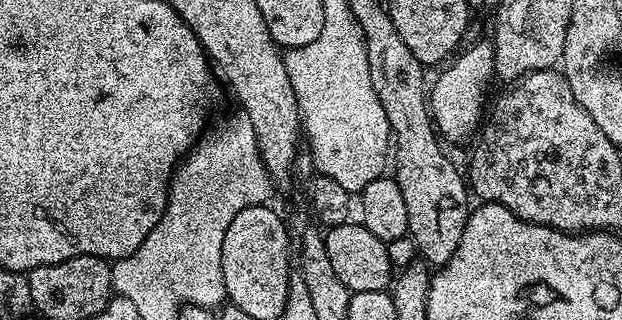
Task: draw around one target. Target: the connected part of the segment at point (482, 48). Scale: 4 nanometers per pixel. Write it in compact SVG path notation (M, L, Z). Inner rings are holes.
M489 39L482 40L479 44L472 45L463 56L455 55L441 69L443 72L439 74L438 81L435 84L433 81L428 92L428 107L438 135L447 145L458 144L479 131L484 120L482 103L490 88L490 78L492 80L494 76L493 53L493 43Z

